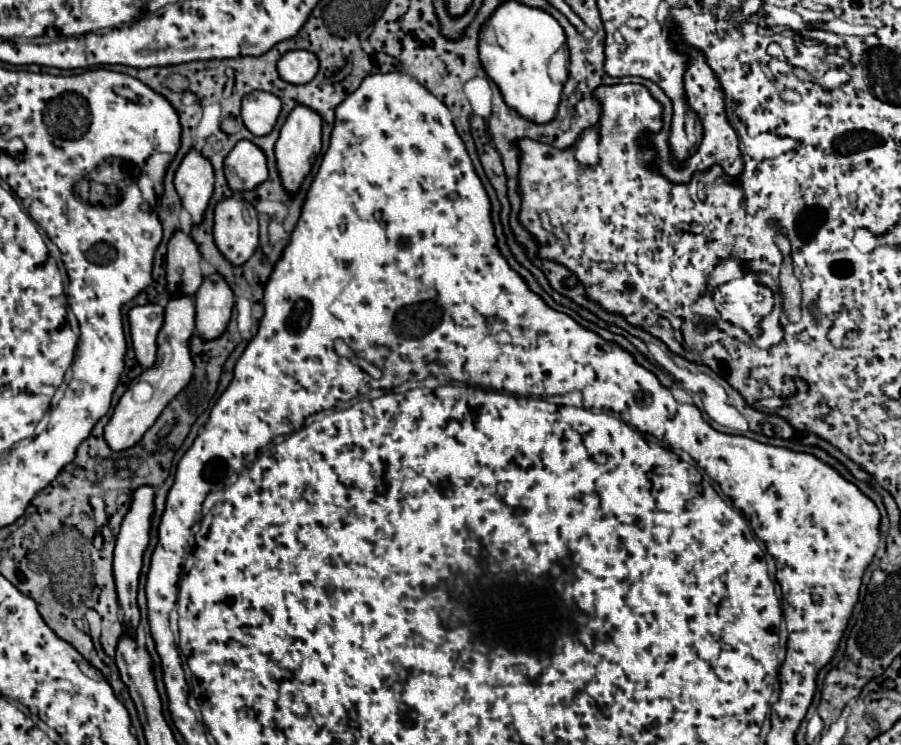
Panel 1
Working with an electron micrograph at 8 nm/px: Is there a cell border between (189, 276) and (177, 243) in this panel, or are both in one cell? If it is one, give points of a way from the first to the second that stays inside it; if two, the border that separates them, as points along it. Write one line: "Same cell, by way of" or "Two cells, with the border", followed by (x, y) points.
Same cell, by way of (191, 258)

